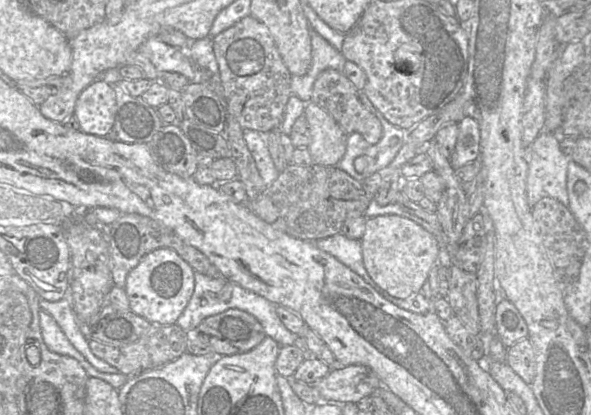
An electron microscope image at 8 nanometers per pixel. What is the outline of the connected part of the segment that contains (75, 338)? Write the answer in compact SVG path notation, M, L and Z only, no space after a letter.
M69 297L51 302L44 299L39 301L40 308L49 313L59 325L69 342L79 351L85 359L98 371L103 373L120 373L117 368L97 358L90 350L89 340L80 332L78 322L72 310Z

